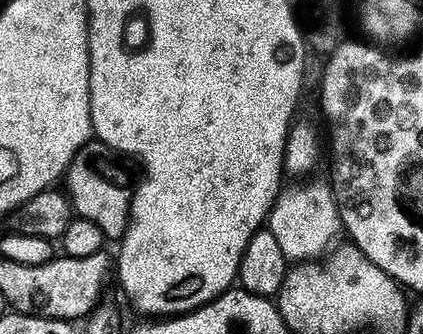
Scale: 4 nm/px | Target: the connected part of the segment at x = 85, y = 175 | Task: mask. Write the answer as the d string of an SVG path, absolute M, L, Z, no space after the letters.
M89 142L80 149L80 152L70 162L66 173L68 188L66 195L72 204L73 213L82 218L90 218L98 230L102 230L105 241L119 242L124 239L128 229L128 219L132 209L133 189L120 184L116 176L107 176L99 168L100 156L109 155L110 149L99 142Z

